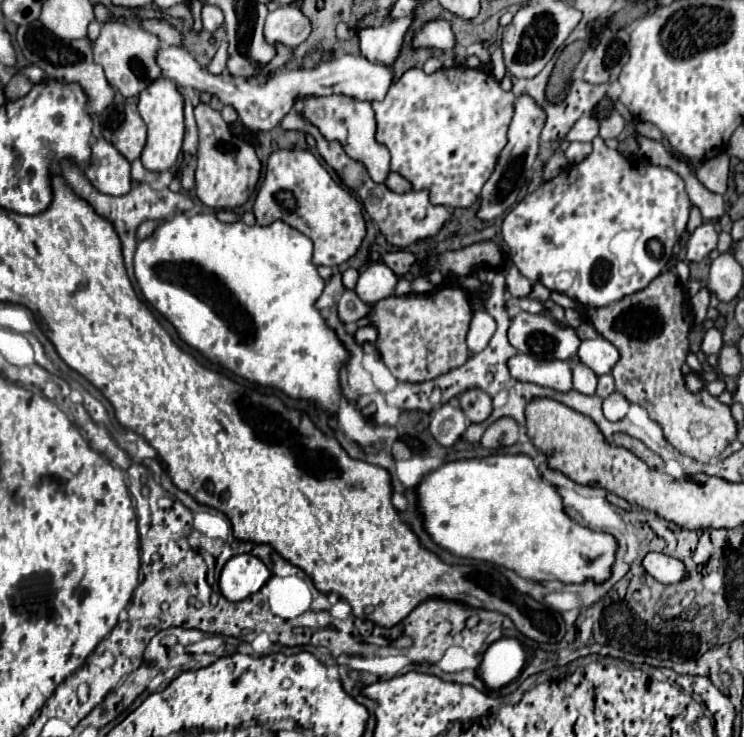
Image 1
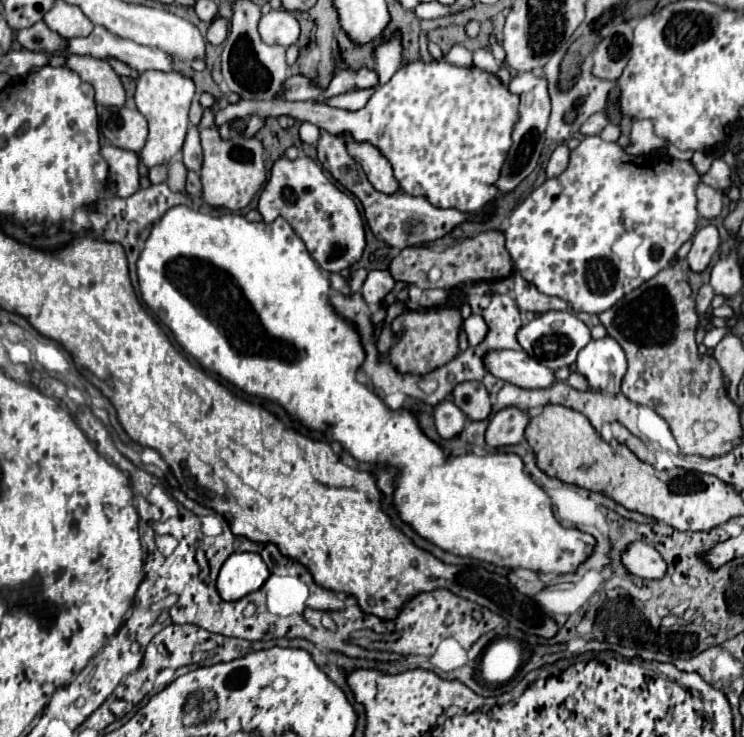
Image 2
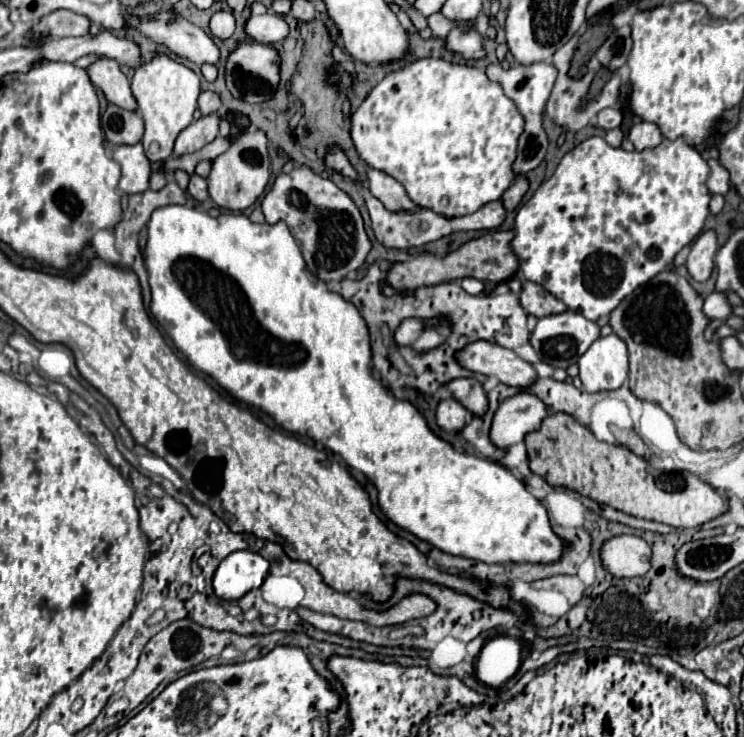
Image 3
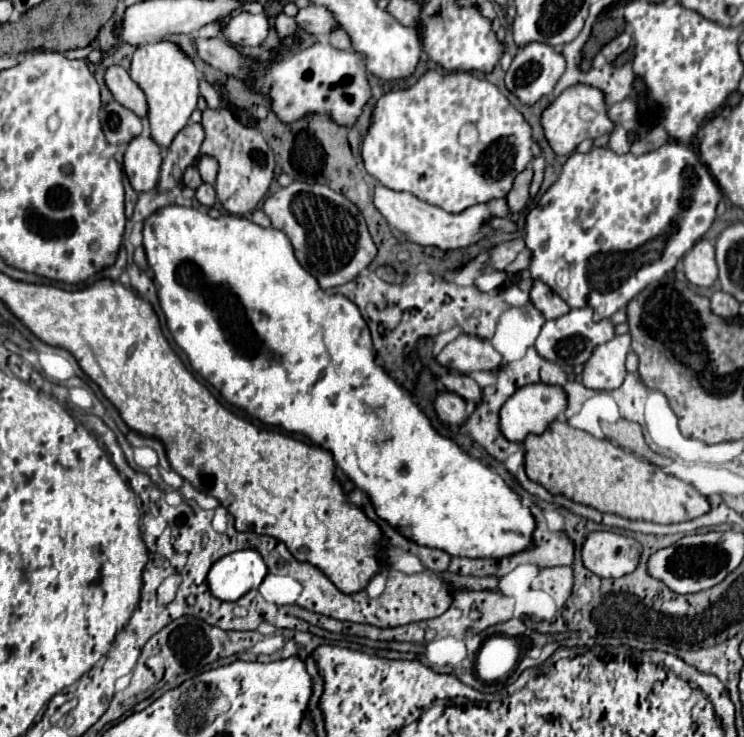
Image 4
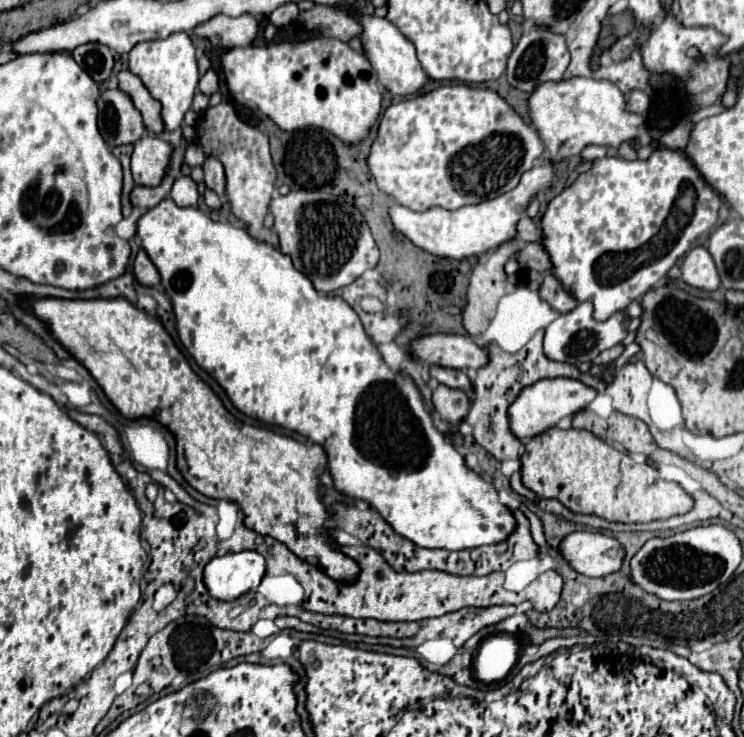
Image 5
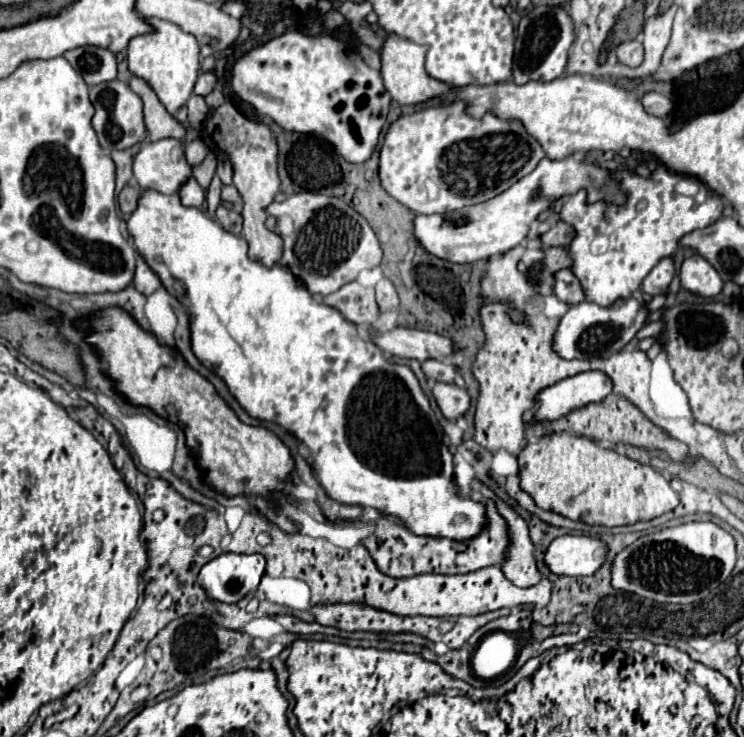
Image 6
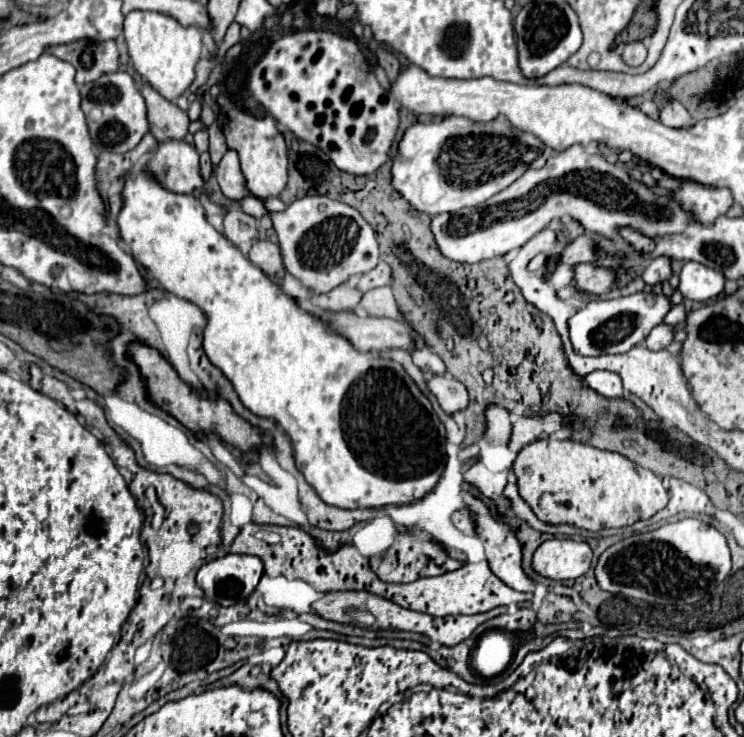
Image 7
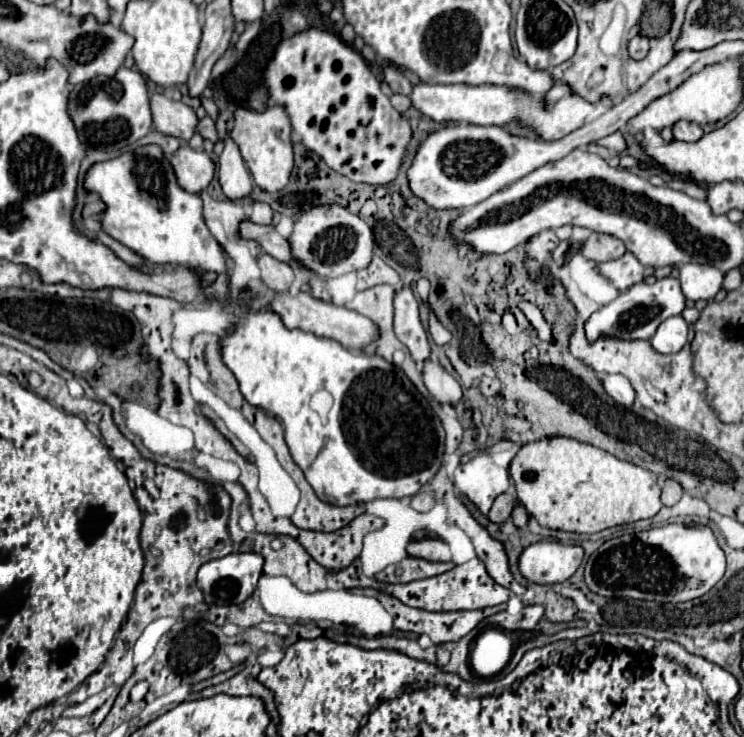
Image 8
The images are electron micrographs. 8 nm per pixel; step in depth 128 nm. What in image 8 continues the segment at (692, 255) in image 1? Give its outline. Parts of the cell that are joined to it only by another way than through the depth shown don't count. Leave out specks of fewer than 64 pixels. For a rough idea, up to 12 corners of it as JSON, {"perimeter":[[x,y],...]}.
{"perimeter":[[682,264],[688,300],[712,300],[724,274],[708,264]]}

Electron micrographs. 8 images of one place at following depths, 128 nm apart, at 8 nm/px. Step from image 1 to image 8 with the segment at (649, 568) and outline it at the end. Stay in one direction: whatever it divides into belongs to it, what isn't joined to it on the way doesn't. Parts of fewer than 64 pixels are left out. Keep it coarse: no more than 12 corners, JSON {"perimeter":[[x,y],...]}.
{"perimeter":[[542,540],[520,556],[536,584],[568,580],[584,548]]}

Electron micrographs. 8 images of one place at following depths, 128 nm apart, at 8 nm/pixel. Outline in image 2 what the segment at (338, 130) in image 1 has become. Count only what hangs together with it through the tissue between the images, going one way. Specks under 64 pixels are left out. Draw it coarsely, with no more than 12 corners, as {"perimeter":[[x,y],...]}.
{"perimeter":[[342,136],[348,154],[360,162],[370,184],[400,190],[390,162],[370,142]]}

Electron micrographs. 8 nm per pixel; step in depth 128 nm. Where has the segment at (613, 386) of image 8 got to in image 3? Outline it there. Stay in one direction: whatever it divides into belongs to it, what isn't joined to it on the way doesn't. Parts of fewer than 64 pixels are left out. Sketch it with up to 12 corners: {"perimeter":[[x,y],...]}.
{"perimeter":[[528,392],[504,400],[492,420],[492,444],[510,448],[540,428],[548,412]]}

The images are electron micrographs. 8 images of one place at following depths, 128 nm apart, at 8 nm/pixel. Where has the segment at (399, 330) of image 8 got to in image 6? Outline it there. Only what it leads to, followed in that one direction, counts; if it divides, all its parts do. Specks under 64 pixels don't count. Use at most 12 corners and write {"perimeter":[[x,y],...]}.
{"perimeter":[[440,360],[422,362],[428,378],[452,384],[458,372]]}

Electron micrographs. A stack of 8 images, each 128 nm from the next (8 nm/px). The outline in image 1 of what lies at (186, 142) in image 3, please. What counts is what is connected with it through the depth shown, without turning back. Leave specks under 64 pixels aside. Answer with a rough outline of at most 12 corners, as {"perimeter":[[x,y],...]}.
{"perimeter":[[408,70],[372,102],[392,172],[468,208],[506,146],[490,72]]}

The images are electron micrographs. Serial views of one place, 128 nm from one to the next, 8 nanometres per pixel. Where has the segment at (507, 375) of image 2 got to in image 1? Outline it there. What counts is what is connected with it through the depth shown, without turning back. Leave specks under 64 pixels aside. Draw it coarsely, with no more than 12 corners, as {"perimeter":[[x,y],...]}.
{"perimeter":[[516,354],[510,376],[560,392],[572,390],[568,360]]}

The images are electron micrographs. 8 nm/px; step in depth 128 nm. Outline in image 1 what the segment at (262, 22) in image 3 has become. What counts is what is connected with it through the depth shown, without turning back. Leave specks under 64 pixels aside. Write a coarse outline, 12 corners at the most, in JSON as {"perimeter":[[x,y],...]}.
{"perimeter":[[294,4],[268,14],[268,44],[292,48],[310,36],[310,20]]}

